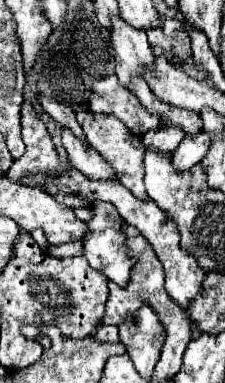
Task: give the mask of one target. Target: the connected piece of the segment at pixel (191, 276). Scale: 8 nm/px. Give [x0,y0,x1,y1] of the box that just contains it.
[46,169,204,313]

